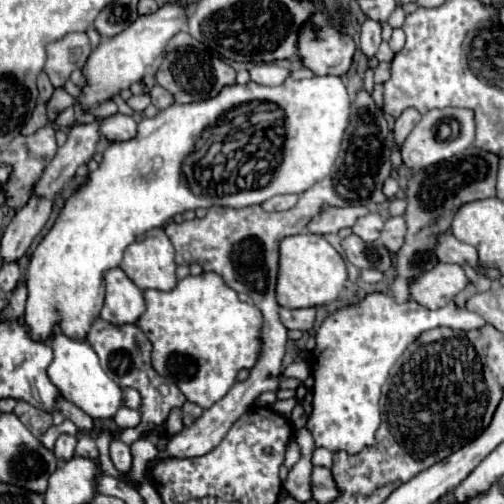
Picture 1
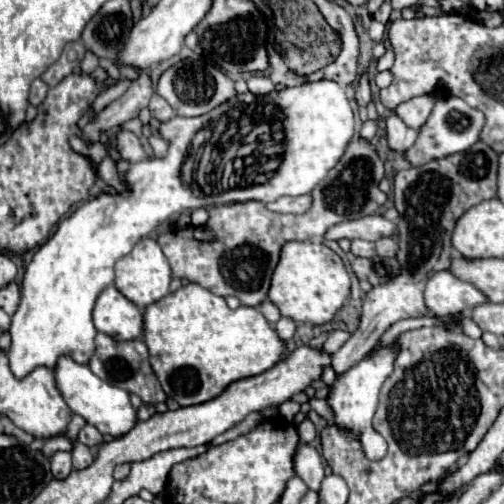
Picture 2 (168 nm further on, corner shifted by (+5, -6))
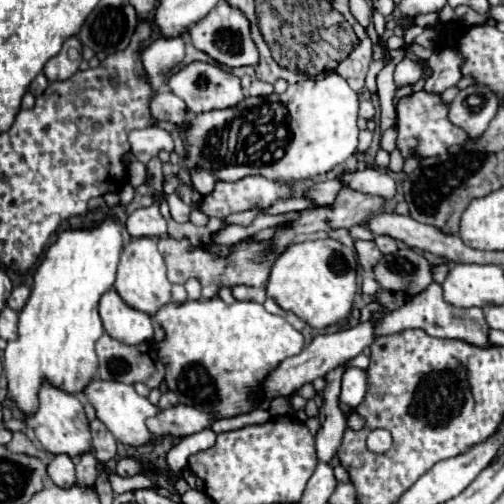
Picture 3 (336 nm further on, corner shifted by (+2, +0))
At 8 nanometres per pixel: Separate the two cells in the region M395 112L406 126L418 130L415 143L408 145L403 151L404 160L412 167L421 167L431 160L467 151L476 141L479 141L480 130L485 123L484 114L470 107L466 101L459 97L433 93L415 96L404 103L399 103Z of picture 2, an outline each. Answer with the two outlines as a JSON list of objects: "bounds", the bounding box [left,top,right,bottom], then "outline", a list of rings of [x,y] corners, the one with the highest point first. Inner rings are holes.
[{"bounds":[396,93,439,130],"outline":[[[431,93],[430,95],[415,96],[412,99],[399,103],[396,107],[396,114],[406,126],[415,130],[420,130],[428,120],[430,112],[433,111],[439,95]]]},{"bounds":[403,95,484,167],"outline":[[[439,95],[428,120],[418,130],[415,143],[408,145],[403,151],[404,160],[412,167],[421,167],[431,160],[467,151],[476,141],[479,141],[480,130],[483,129],[484,123],[484,114],[470,107],[466,101],[459,97]]]}]

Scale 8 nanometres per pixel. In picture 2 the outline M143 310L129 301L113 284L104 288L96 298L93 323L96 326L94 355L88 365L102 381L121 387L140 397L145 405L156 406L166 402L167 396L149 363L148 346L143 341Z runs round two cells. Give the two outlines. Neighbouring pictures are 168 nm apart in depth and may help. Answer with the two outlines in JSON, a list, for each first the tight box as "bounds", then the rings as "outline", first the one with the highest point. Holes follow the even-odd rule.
[{"bounds":[92,284,143,341],"outline":[[[111,284],[96,298],[92,317],[97,332],[117,340],[130,341],[143,338],[142,315],[143,310]]]},{"bounds":[88,332,167,406],"outline":[[[97,332],[94,355],[92,355],[88,365],[102,381],[106,381],[114,387],[121,387],[129,394],[138,395],[145,405],[156,406],[158,403],[167,401],[166,393],[162,390],[149,363],[148,346],[145,345],[143,338],[122,341],[114,339],[106,333]]]}]

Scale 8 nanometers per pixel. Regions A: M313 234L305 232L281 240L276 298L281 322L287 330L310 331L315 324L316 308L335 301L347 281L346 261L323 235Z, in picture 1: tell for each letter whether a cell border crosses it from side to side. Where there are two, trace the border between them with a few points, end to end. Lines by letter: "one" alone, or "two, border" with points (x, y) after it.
A: two, border (280, 307), (303, 308), (312, 306), (315, 308)

